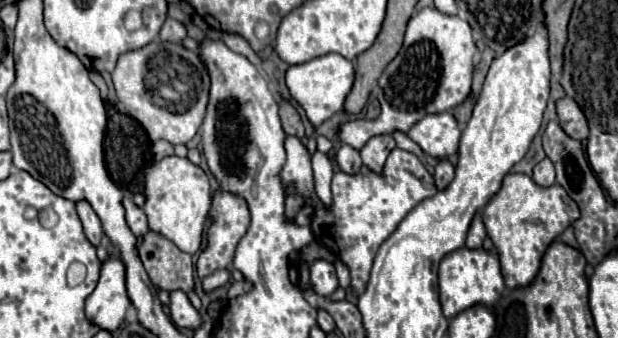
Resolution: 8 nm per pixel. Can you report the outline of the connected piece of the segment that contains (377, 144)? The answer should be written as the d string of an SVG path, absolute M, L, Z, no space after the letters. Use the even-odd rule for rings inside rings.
M375 135L371 137L363 147L361 147L361 159L363 163L371 169L381 173L383 163L387 159L387 155L391 153L391 149L395 149L395 141L391 135Z

